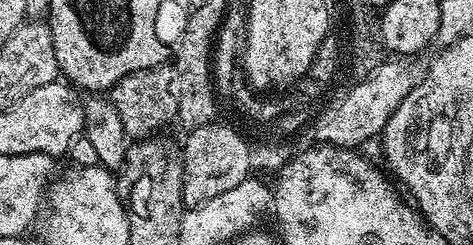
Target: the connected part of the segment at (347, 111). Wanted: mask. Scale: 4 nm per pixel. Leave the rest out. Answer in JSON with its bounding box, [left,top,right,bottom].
[316,58,417,149]

